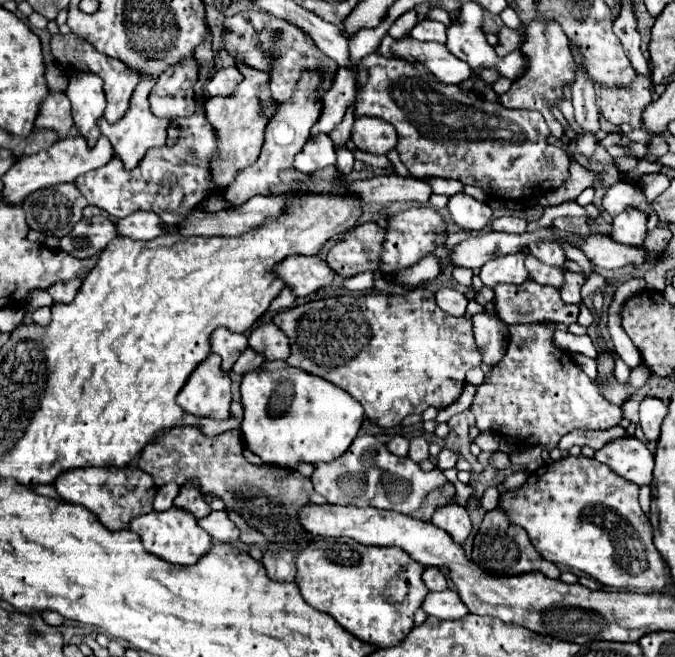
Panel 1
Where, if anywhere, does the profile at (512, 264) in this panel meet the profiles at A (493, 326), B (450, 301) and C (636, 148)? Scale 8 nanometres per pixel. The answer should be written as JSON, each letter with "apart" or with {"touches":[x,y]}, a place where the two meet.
{"A":"apart","B":"apart","C":"apart"}

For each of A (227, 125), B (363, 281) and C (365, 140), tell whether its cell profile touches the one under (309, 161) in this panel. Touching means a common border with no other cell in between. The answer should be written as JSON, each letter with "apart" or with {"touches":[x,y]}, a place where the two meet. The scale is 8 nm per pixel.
{"A":"apart","B":"apart","C":"apart"}

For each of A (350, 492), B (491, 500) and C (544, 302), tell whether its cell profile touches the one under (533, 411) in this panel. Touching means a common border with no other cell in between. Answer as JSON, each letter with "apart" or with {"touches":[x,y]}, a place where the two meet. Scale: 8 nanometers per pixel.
{"A":"apart","B":"apart","C":{"touches":[527,323]}}

